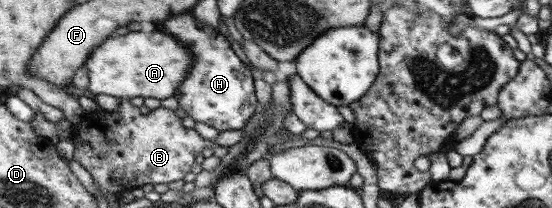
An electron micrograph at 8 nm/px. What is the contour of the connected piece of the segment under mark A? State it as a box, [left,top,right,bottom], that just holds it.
[83,26,193,100]

